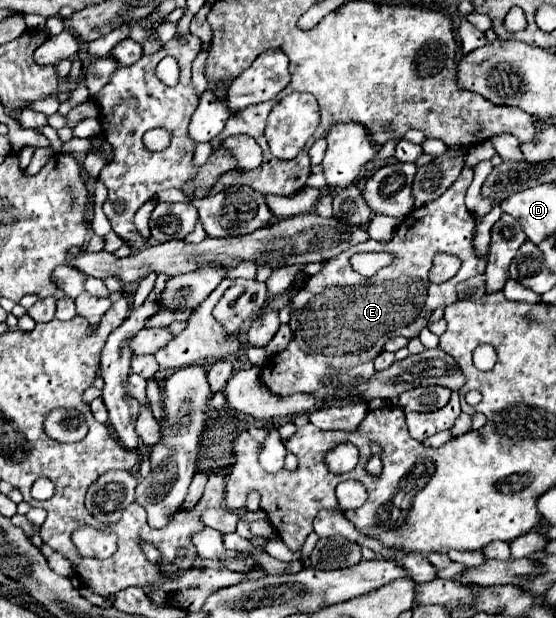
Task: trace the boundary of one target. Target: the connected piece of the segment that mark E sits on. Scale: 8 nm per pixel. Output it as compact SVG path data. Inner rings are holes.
M466 166L458 180L434 202L412 210L398 226L390 242L368 240L348 248L344 254L324 262L322 270L306 280L300 292L294 296L290 328L292 342L288 348L272 358L262 368L262 382L266 388L280 396L306 392L330 406L348 406L362 402L358 396L340 398L336 392L354 390L360 380L370 380L374 370L374 358L382 352L388 338L404 336L414 338L420 328L428 324L430 312L438 306L450 306L456 302L456 284L478 276L486 268L486 260L476 258L472 248L474 216L464 204L466 188L472 182L472 168ZM356 252L392 252L396 262L376 272L372 278L360 276L350 266L350 256ZM438 252L458 256L462 268L458 274L436 286L428 280L432 258ZM350 356L350 358L342 358Z

